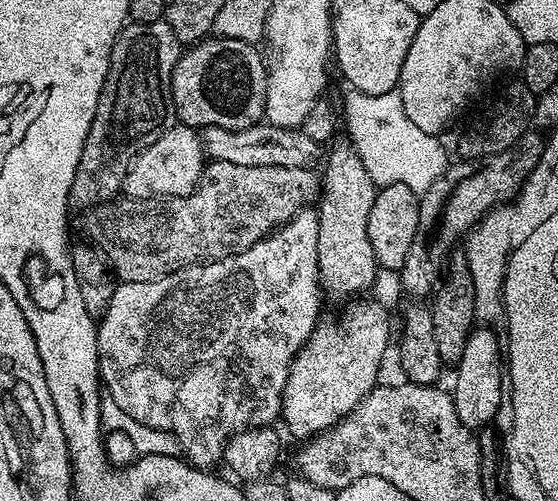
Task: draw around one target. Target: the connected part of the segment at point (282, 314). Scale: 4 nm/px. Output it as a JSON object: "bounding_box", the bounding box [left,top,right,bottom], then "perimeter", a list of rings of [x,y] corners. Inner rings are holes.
{"bounding_box":[97,209,323,469],"perimeter":[[[306,209],[289,220],[284,227],[251,245],[246,251],[237,255],[228,255],[212,263],[198,263],[191,267],[184,267],[181,271],[171,273],[155,281],[139,281],[138,283],[118,282],[113,289],[113,296],[105,314],[100,316],[97,323],[97,356],[101,370],[101,382],[104,390],[113,398],[115,405],[123,409],[137,423],[151,426],[157,430],[169,431],[178,439],[184,458],[193,466],[202,469],[213,469],[216,463],[222,462],[225,446],[232,435],[246,429],[267,427],[278,422],[281,414],[281,398],[287,385],[287,377],[291,373],[293,358],[299,349],[311,337],[317,328],[319,312],[317,306],[321,303],[323,288],[319,282],[319,225],[316,210]]]}

